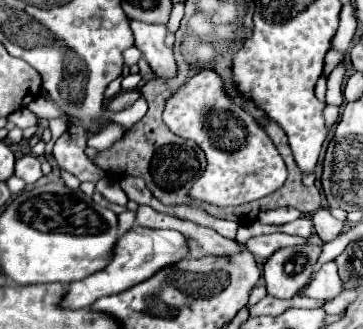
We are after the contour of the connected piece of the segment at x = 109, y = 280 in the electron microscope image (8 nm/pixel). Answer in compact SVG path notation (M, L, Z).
M135 225L129 233L119 237L117 249L113 253L111 263L103 271L93 273L91 277L87 277L83 281L71 283L67 287L67 295L63 297L61 305L67 307L67 309L89 307L89 305L93 305L97 299L101 299L105 295L121 293L121 291L137 285L137 283L153 277L153 273L157 273L157 269L163 269L165 265L175 265L177 261L185 259L187 253L189 253L187 239L179 231L155 231L155 229Z

